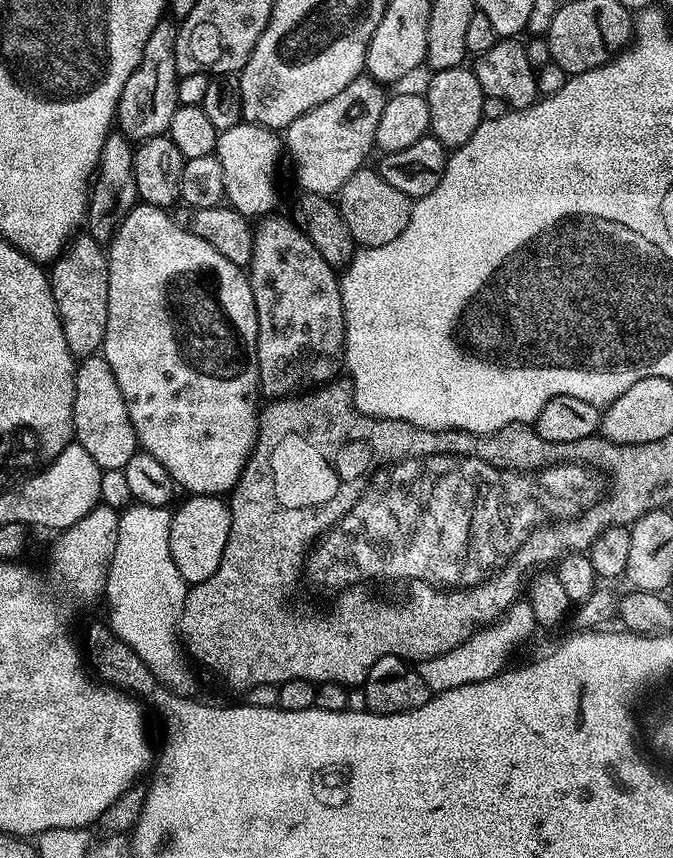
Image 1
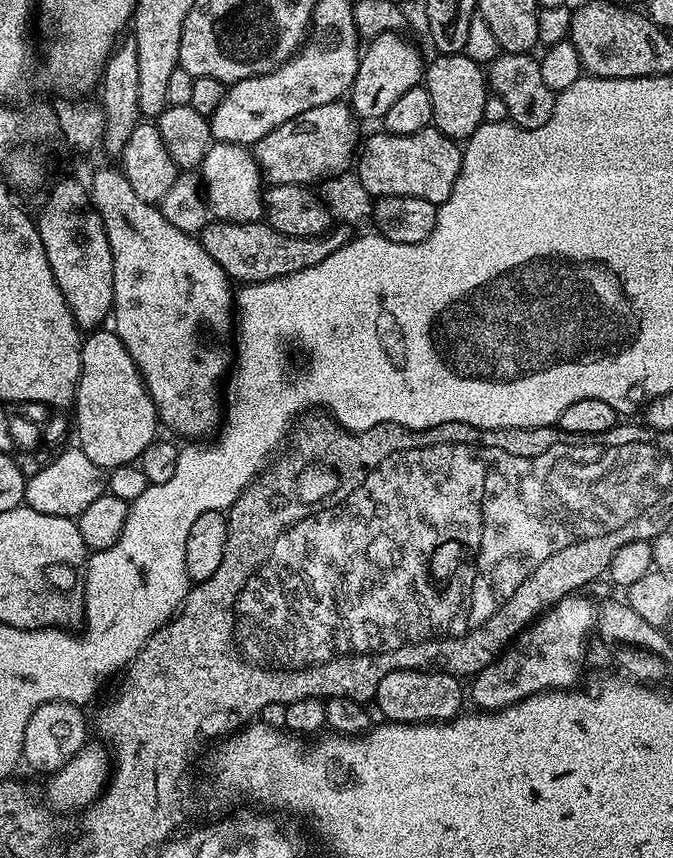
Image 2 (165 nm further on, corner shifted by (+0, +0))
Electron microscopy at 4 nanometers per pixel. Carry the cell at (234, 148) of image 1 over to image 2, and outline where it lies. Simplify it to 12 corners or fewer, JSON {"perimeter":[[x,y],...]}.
{"perimeter":[[213,143],[204,156],[215,219],[265,219],[262,173],[245,145]]}

